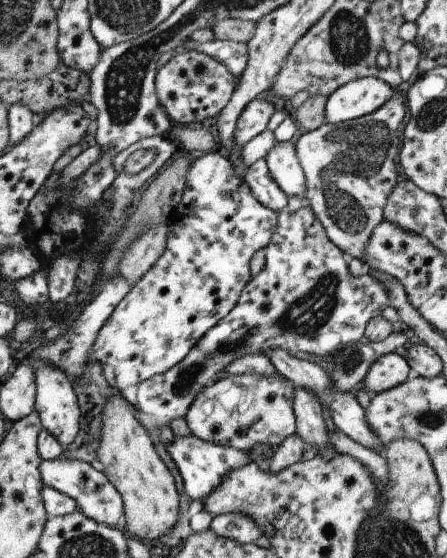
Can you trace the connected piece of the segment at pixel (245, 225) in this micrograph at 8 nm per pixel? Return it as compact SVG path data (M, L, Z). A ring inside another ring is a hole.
M214 146L211 151L205 153L203 156L194 159L186 175L186 186L181 201L172 211L169 222L167 223L167 249L165 249L165 253L163 253L163 255L157 259L157 263L143 275L143 279L141 279L135 287L132 287L132 290L119 302L119 305L117 305L114 312L111 314L111 317L107 319L105 325L101 327L101 331L99 331L95 338L91 358L100 362L102 369L104 369L104 365L113 367L115 381L117 382L116 388L120 392L128 385L140 384L150 377L161 375L165 373L165 371L169 371L171 367L175 367L180 361L183 361L183 358L193 349L197 341L205 335L205 332L208 332L209 329L217 325L217 323L235 307L243 288L251 281L251 258L257 250L263 250L269 241L271 241L271 237L273 237L273 233L275 233L275 229L277 229L277 219L279 219L279 212L271 211L271 209L261 205L261 203L255 199L255 196L251 193L251 190L248 189L248 185L244 180L238 178L231 160L225 155L225 152L220 150L217 146Z

